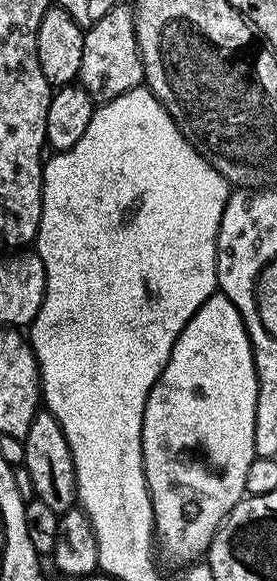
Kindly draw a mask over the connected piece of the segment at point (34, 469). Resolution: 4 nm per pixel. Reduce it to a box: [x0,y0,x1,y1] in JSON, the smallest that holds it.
[21,410,78,512]

